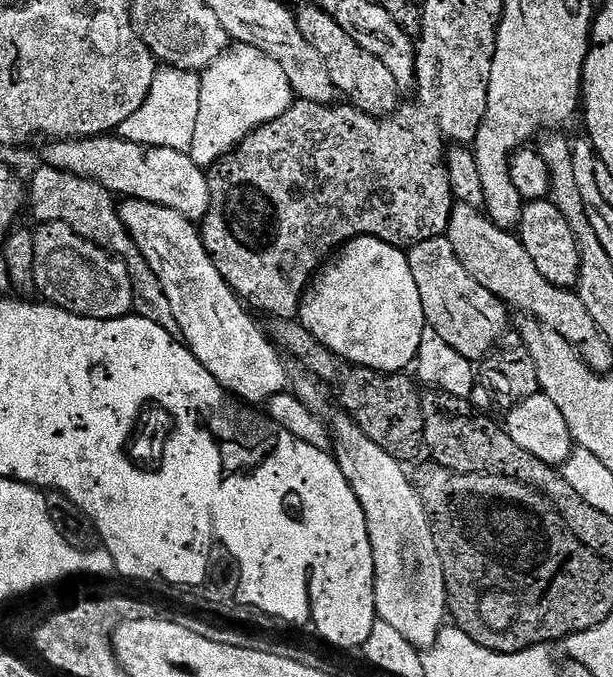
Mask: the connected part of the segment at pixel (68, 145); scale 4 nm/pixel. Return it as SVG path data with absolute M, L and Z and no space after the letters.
M118 134L88 136L84 140L53 139L49 144L52 145L44 152L45 158L48 159L45 160L47 167L66 170L87 180L96 180L105 190L117 197L161 204L170 210L178 210L178 214L193 222L203 221L205 214L210 210L209 173L198 167L187 152L142 146L138 142L122 139Z

